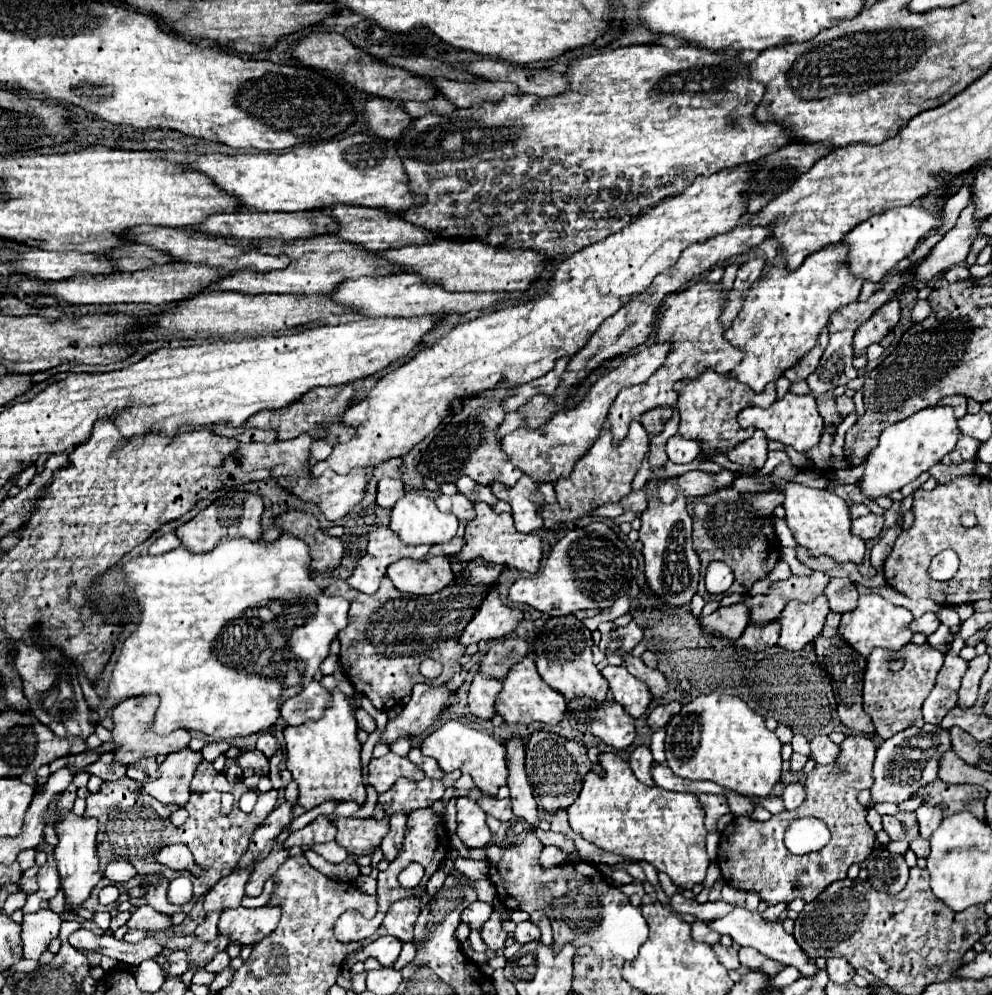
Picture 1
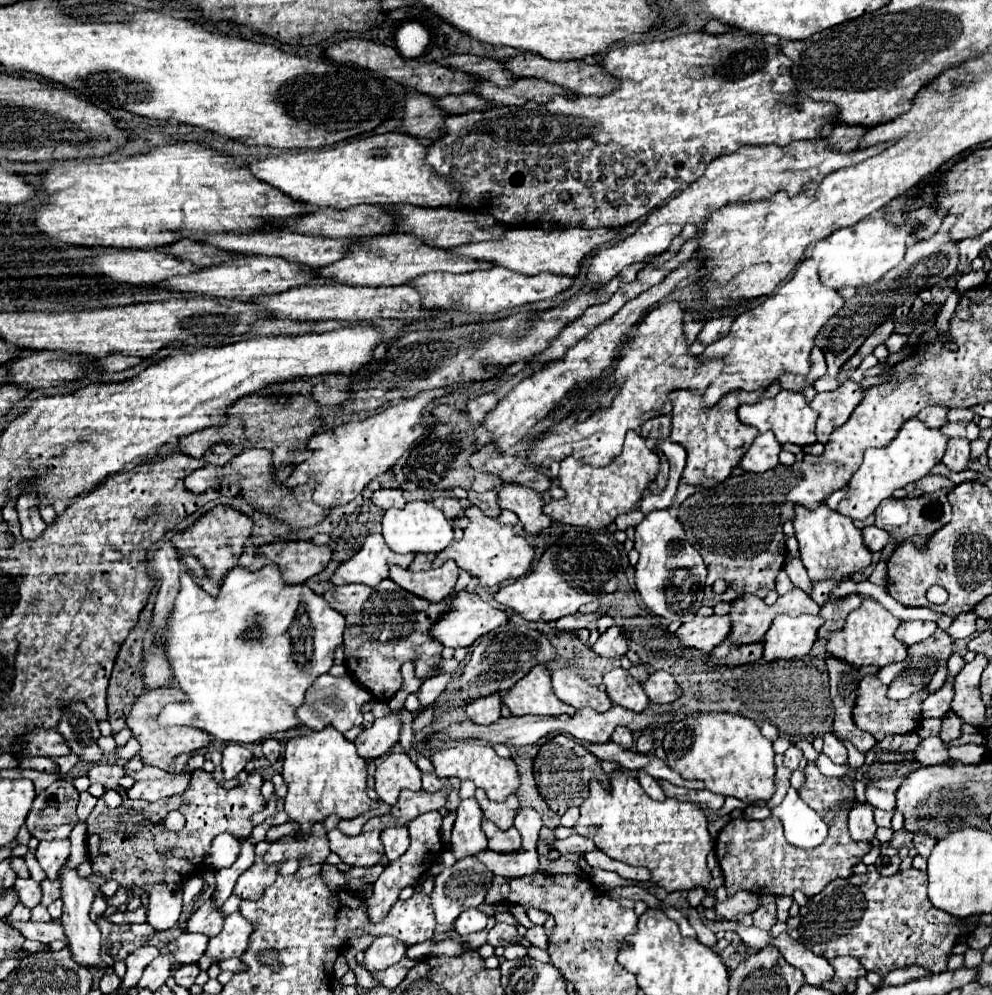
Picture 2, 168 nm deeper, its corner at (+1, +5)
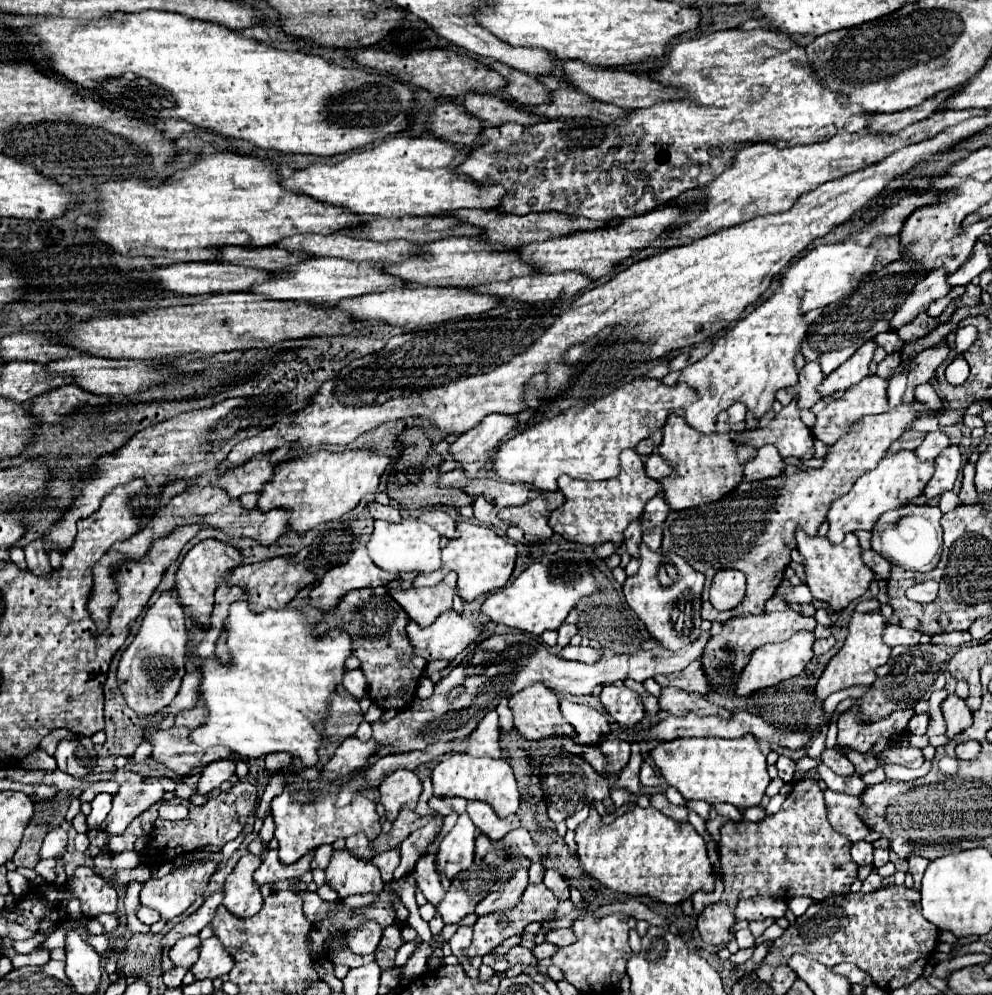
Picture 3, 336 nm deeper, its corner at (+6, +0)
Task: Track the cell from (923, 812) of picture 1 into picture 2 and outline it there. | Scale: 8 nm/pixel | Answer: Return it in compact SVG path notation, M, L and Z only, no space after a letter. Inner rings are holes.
M917 833L915 839L913 839L913 845L915 845L917 853L919 853L921 857L927 859L927 857L931 855L931 849L935 847L935 839L929 837L929 835L921 835L921 833Z

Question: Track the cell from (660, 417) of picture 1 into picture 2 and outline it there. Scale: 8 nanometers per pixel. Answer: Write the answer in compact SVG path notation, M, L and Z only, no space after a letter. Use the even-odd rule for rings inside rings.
M659 415L655 419L649 419L647 423L643 423L639 435L645 439L667 439L671 431L671 417L669 415Z

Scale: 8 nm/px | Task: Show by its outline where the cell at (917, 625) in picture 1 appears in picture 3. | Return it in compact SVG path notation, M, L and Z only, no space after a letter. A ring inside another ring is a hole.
M886 626L884 630L884 642L894 648L894 646L912 646L912 644L918 644L920 642L920 632L918 630L908 630L908 628L902 628L902 626Z

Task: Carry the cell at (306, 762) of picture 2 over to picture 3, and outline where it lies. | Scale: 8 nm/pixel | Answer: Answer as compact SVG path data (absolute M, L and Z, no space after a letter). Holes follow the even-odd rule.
M288 784L288 788L272 800L272 814L276 822L276 840L280 842L280 860L290 864L296 862L302 854L306 854L312 848L318 848L322 844L332 844L336 838L348 838L356 832L366 832L368 838L376 838L382 830L380 816L376 812L376 804L368 798L362 798L362 794L354 794L352 802L344 808L336 806L338 794L332 788L320 788L310 790L310 802L292 802L292 792L298 792L296 784Z

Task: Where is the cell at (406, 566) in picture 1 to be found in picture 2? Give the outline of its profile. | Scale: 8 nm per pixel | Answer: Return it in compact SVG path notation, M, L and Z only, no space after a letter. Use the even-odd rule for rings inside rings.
M451 559L445 561L445 565L439 569L429 569L419 573L393 565L389 575L389 579L395 581L399 587L421 599L427 599L429 603L439 603L445 597L449 597L453 593L457 577L459 577L459 567Z

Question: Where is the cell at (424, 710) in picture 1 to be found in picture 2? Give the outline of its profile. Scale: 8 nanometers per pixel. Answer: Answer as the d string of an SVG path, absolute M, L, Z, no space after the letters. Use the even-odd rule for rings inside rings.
M397 715L375 719L371 729L363 729L357 735L357 739L355 739L357 753L363 759L383 757L397 745L399 731L401 731L401 721L397 719Z

